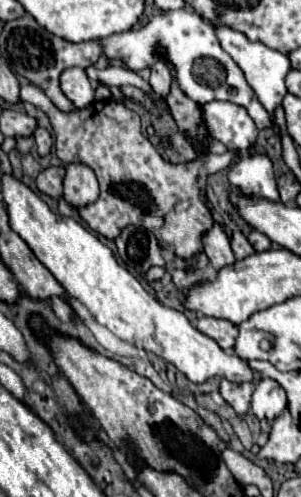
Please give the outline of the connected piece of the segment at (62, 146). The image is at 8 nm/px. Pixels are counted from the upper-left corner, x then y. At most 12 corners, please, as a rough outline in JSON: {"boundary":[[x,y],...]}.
{"boundary":[[33,83],[57,157],[95,171],[95,233],[153,231],[181,259],[213,225],[207,175],[239,151],[165,161],[125,103],[65,113]]}

